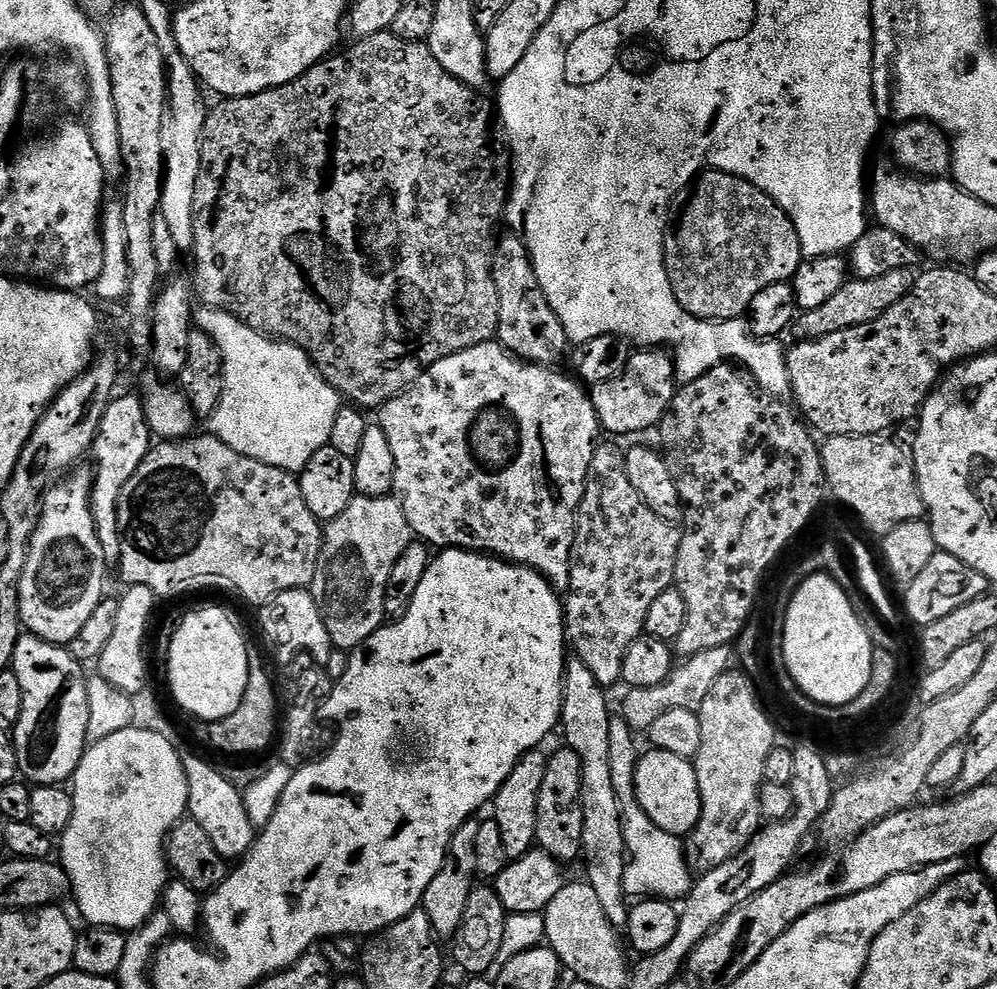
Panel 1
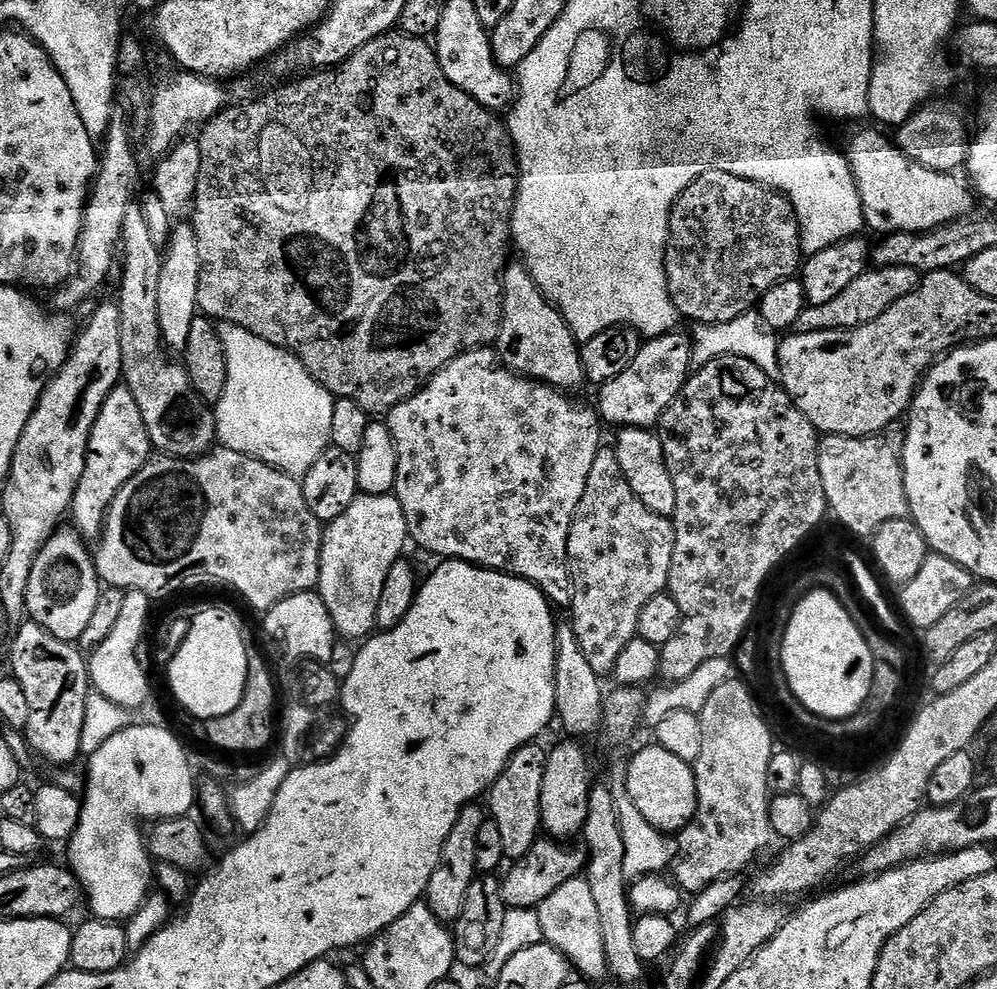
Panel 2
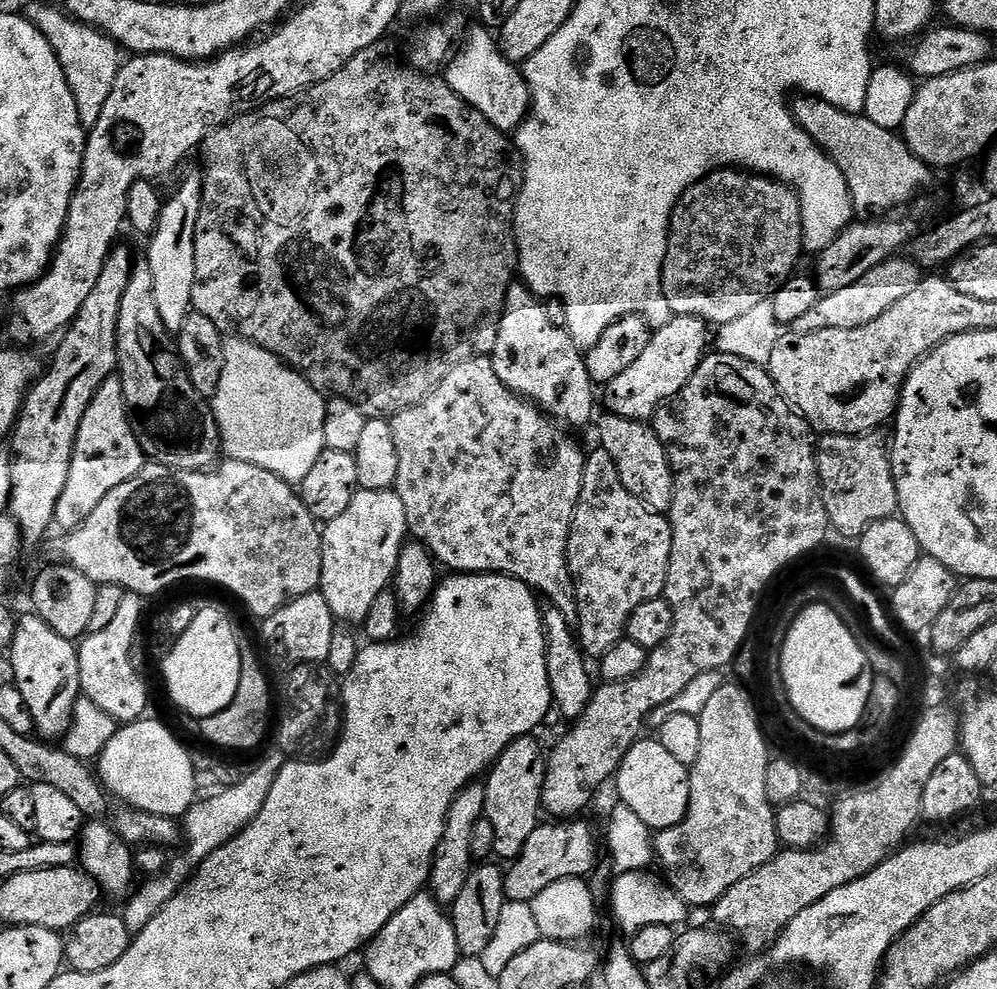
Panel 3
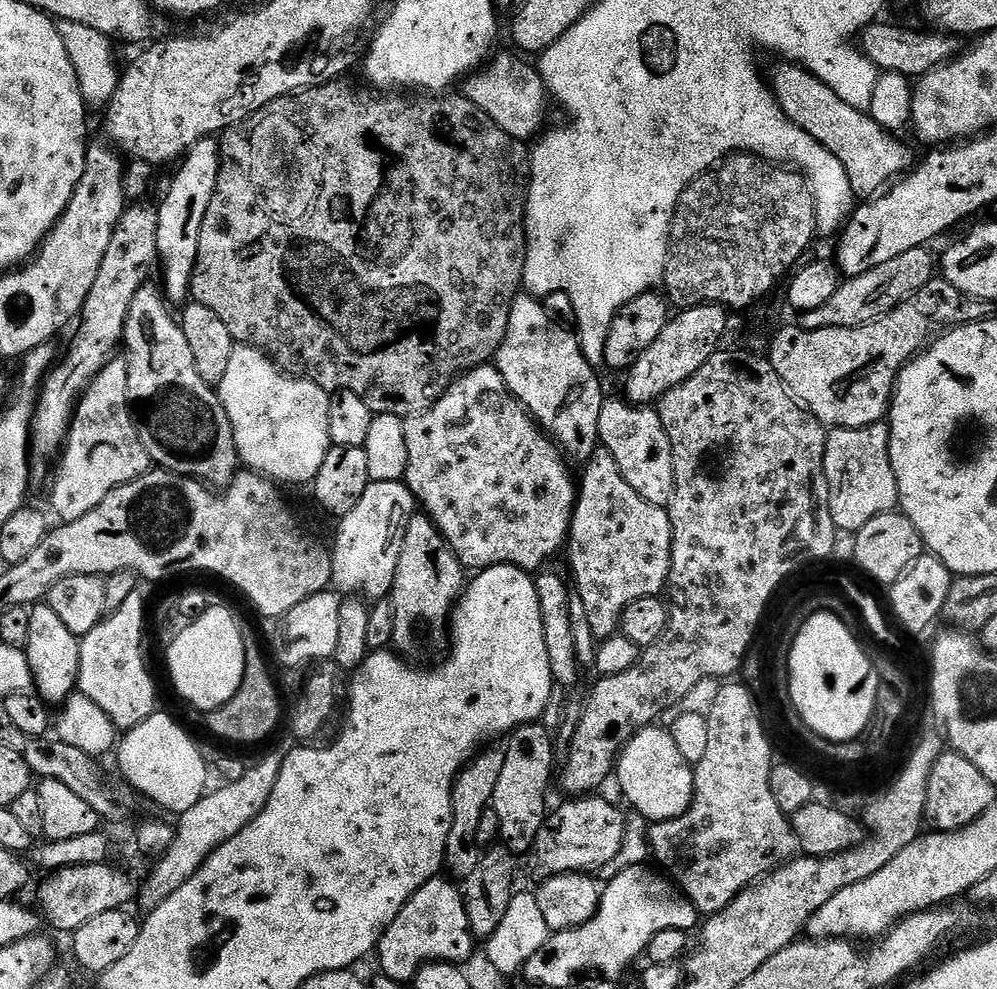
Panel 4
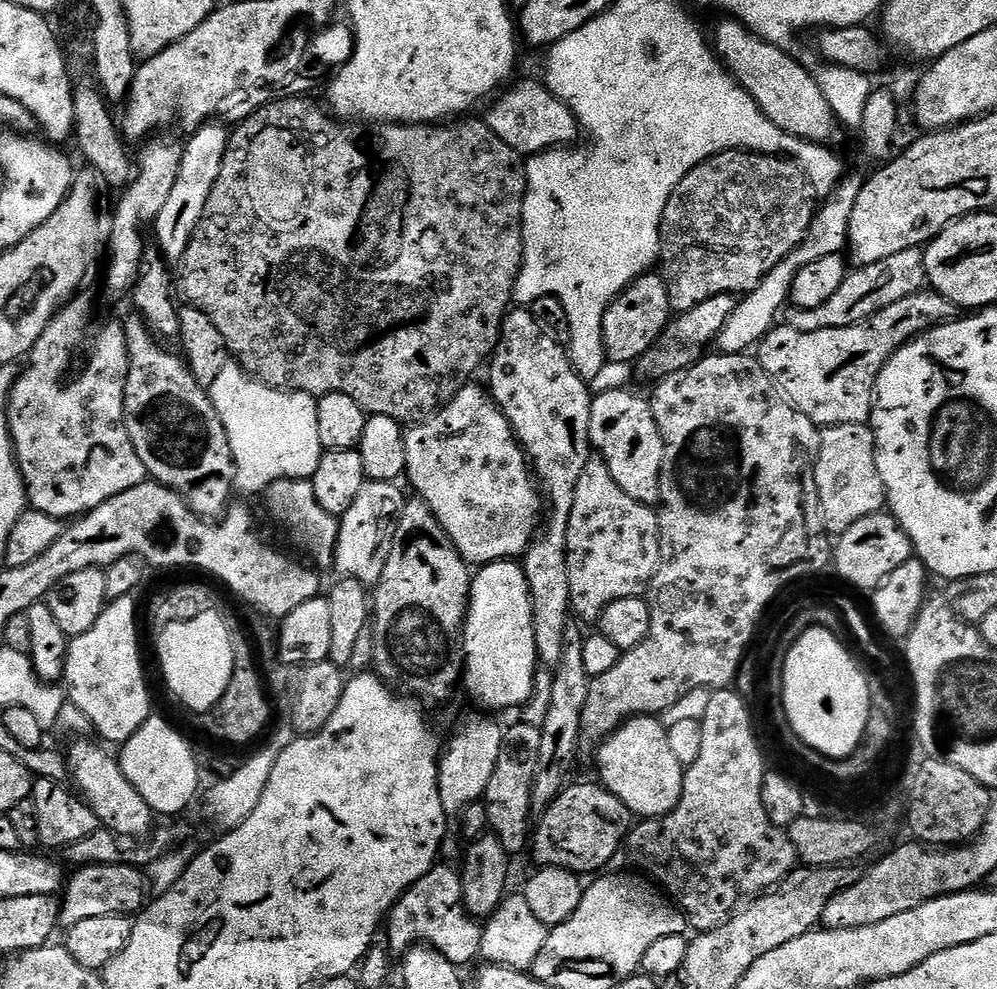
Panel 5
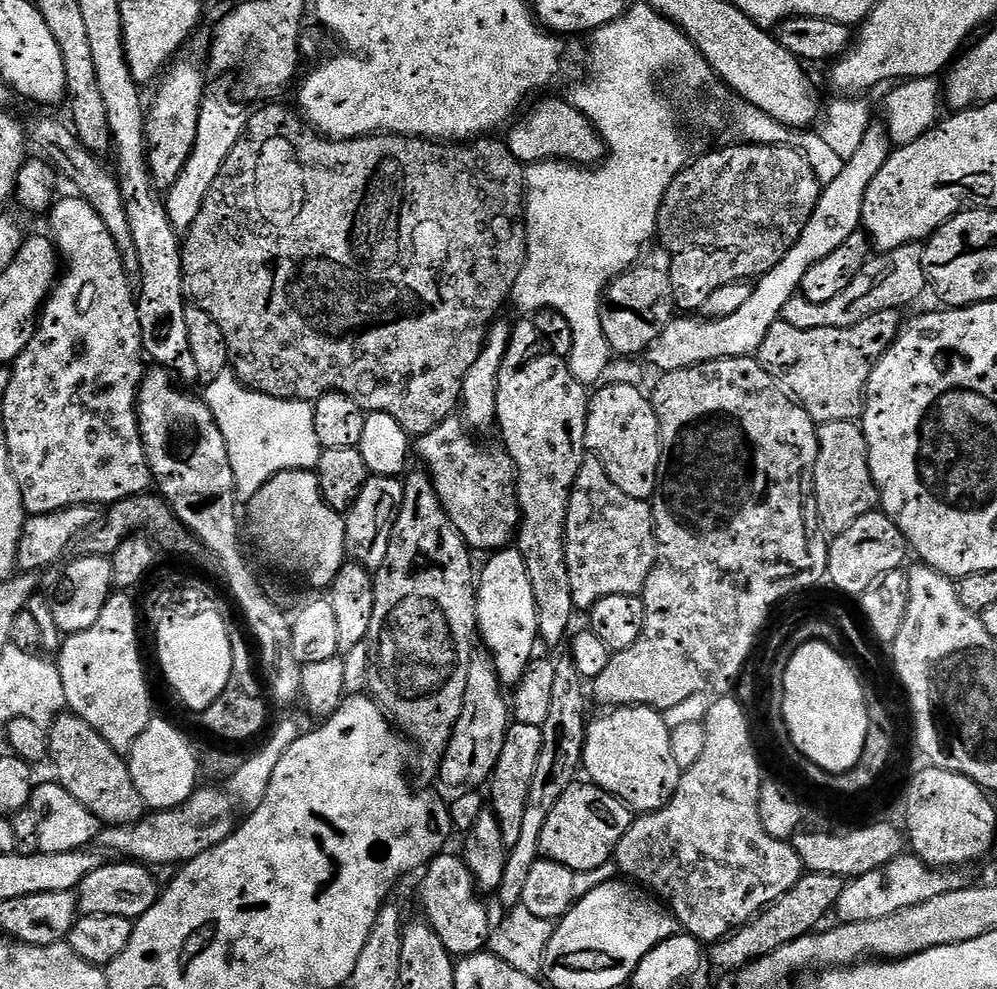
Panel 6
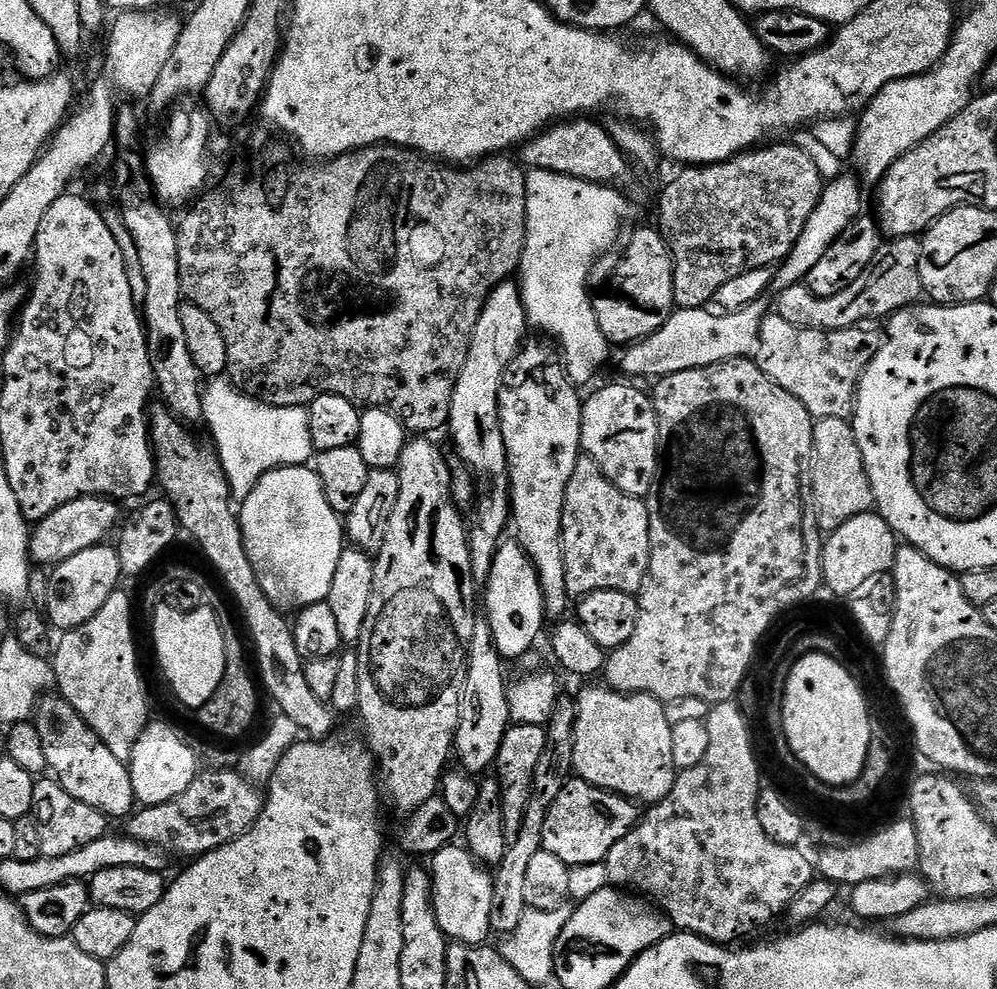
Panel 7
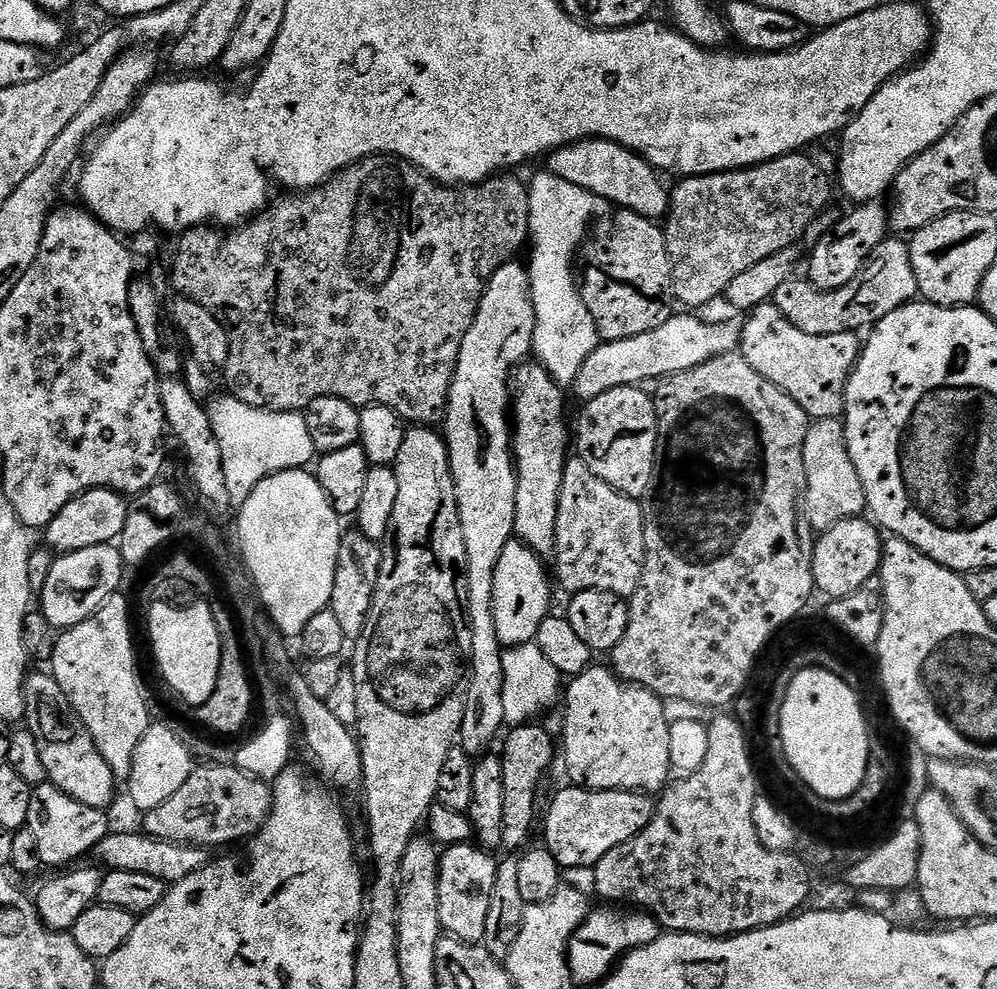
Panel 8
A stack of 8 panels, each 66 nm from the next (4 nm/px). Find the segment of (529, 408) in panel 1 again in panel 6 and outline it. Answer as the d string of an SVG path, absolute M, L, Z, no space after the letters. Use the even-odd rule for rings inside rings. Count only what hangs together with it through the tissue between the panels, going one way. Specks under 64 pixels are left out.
M449 418L419 437L415 441L414 452L425 464L421 465L426 469L450 522L460 531L464 543L469 549L481 548L484 554L491 554L509 547L520 526L516 464L503 447L496 446L493 452L487 452L472 441L471 435L473 433L463 419Z

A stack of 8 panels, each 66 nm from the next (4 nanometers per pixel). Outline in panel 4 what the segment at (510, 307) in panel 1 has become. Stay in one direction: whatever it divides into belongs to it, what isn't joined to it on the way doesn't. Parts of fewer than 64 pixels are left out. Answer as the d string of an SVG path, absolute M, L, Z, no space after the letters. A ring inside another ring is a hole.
M527 294L517 295L494 367L508 395L539 425L545 437L569 461L586 462L598 447L598 414L606 393L592 373L593 365L581 352L579 339L571 331L563 332L540 304Z

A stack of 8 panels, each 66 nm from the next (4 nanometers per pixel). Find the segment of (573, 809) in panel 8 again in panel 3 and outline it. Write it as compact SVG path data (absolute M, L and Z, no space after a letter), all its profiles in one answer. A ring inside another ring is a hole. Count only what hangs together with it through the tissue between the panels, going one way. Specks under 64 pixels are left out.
M573 818L567 822L542 822L534 834L530 834L526 846L522 846L520 857L511 861L504 873L504 899L531 904L538 894L542 894L542 890L546 890L546 886L566 878L578 880L591 877L595 868L596 836L584 818Z

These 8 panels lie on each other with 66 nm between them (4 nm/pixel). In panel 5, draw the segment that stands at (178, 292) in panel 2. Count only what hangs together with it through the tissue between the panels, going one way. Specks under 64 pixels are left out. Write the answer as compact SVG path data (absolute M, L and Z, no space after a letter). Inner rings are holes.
M209 122L195 129L189 135L192 137L186 140L182 166L178 169L178 178L174 181L170 198L166 198L166 206L162 206L162 214L158 214L154 225L156 240L160 243L158 248L165 261L183 260L186 246L190 246L190 238L198 222L202 222L202 210L206 210L206 198L210 198L210 190L214 190L218 170L222 170L222 158L228 149L229 135L229 129L223 123Z

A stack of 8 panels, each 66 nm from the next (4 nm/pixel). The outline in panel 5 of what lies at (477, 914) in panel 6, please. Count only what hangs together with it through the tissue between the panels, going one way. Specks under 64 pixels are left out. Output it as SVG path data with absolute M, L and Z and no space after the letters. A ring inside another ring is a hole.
M443 866L430 869L422 879L414 882L414 886L404 891L386 917L386 932L387 928L389 953L403 954L417 944L427 944L429 948L437 948L457 966L465 966L479 957L484 933L481 921L470 915L464 905L461 873Z

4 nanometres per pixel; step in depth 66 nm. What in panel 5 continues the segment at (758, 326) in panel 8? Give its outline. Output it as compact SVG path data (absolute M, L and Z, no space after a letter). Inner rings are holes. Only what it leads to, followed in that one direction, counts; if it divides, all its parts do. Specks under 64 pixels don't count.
M921 290L910 298L902 298L902 302L894 302L894 306L886 306L886 310L878 310L878 314L874 314L864 323L849 328L799 332L787 322L781 323L773 327L760 341L758 359L766 374L770 374L776 381L780 391L817 426L868 424L872 418L872 405L876 398L876 383L886 362L909 340L915 340L920 333L927 332L938 324L957 319L957 316L956 305L951 304L946 297L939 296L931 290Z

